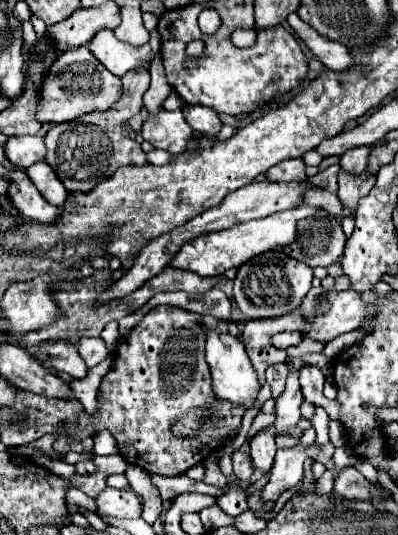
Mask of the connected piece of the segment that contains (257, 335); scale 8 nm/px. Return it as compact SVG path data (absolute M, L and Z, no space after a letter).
M298 310L282 316L282 318L268 318L268 320L248 320L244 328L244 344L248 350L248 356L258 372L260 382L264 384L264 370L270 364L285 362L287 353L270 344L270 338L282 330L302 330L304 326L310 326L312 322L304 316L300 316Z

